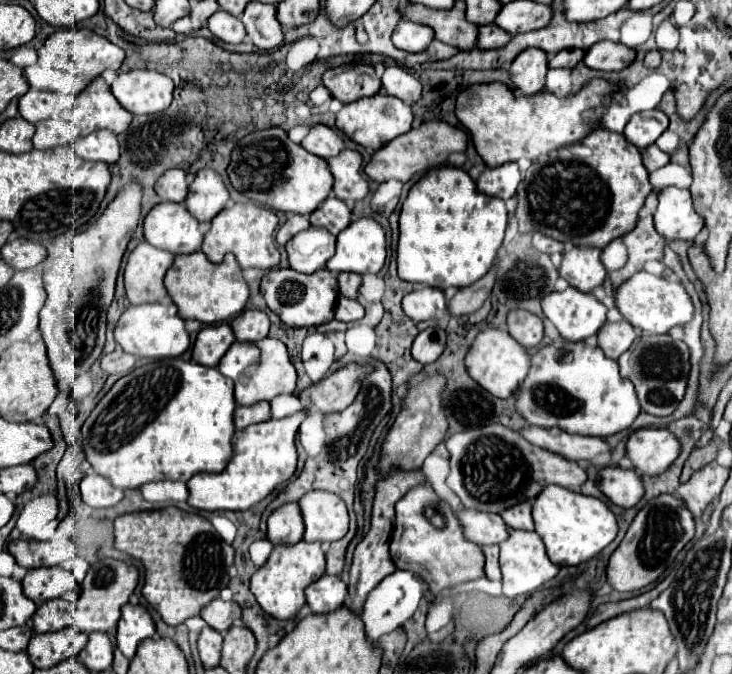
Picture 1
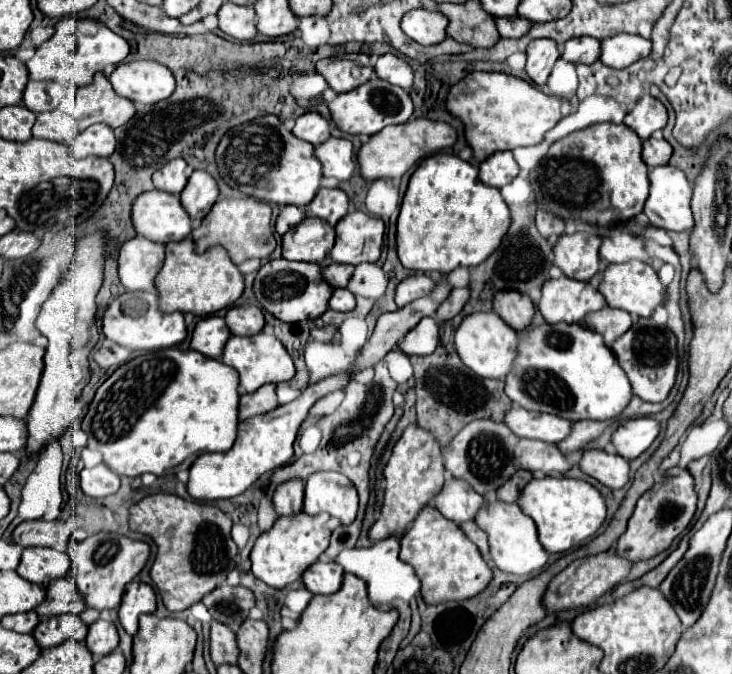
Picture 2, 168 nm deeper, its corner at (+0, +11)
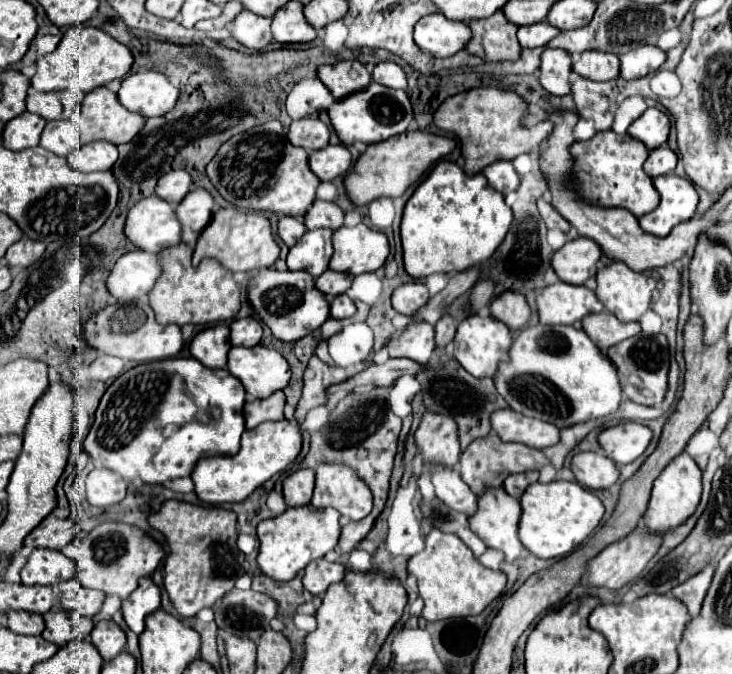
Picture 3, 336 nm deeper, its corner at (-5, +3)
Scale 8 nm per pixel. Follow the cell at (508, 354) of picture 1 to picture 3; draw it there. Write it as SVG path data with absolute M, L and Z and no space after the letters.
M466 316L456 330L454 336L454 358L464 366L466 372L470 372L476 378L484 378L484 376L494 376L494 372L498 370L498 364L502 360L506 360L506 352L510 350L512 344L512 334L506 328L506 324L502 324L500 320L494 320L492 316Z

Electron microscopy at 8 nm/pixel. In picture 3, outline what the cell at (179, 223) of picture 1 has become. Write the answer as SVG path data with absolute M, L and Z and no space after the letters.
M156 194L136 202L128 210L124 232L136 248L152 254L180 244L180 224L174 208Z

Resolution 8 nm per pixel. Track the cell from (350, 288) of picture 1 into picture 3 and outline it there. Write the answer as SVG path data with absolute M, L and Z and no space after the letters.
M326 270L322 276L316 278L316 288L326 296L338 296L344 294L352 286L352 276L346 272L334 272Z

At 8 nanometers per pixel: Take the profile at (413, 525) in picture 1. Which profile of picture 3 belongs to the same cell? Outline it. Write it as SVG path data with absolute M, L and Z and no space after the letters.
M432 530L426 538L426 548L412 556L408 562L410 574L418 580L420 598L424 600L422 618L426 622L438 622L458 616L476 616L480 614L506 586L506 574L500 570L484 568L470 548L458 540L454 534L442 534L440 530Z

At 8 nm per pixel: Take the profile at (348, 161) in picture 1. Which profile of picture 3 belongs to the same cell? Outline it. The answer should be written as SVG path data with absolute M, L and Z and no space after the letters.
M326 146L322 150L314 150L308 156L310 170L324 182L334 180L336 176L344 176L352 164L352 154L346 146Z

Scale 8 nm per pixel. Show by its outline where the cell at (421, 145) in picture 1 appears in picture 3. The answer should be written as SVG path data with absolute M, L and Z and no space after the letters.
M404 132L402 136L392 136L390 140L370 144L364 154L354 162L354 168L344 178L346 196L356 206L366 206L378 198L398 198L406 192L406 188L420 180L420 176L436 164L440 158L454 150L456 142L446 136L430 134L430 132Z

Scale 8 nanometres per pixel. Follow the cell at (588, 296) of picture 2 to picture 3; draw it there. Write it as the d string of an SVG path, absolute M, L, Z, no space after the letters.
M566 282L542 288L536 296L536 306L542 324L578 324L582 316L604 310L592 290Z

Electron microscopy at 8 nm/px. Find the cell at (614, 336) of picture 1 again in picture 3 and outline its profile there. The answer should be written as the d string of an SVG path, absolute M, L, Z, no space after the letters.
M600 312L600 314L584 316L582 330L590 336L590 340L594 340L594 344L602 352L606 352L610 346L640 334L640 324L638 322L620 322L618 318L610 316L610 312Z

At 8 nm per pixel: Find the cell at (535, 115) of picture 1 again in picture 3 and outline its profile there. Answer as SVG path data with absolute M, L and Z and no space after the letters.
M474 88L446 98L434 112L434 124L458 136L464 156L464 172L468 176L474 176L492 162L514 160L516 156L540 146L554 124L546 120L534 128L524 128L522 120L526 112L526 102L514 92L500 88Z

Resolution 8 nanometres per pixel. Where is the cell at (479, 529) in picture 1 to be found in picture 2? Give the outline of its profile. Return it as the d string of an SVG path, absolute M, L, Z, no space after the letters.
M453 478L453 482L443 486L443 492L437 494L435 506L455 524L463 524L475 520L477 512L485 506L485 498L473 492L473 488L469 488L463 480Z

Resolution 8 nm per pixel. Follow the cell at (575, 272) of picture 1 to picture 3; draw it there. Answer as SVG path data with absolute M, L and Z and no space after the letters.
M576 238L566 242L552 256L552 268L562 282L584 284L596 274L596 262L600 260L600 248L588 238Z

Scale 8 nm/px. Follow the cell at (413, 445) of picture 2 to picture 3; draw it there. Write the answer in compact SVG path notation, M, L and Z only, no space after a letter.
M426 410L416 430L418 450L424 454L424 462L442 462L456 466L460 458L458 426L450 416Z

